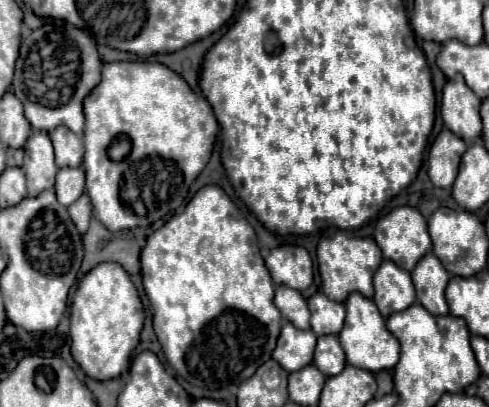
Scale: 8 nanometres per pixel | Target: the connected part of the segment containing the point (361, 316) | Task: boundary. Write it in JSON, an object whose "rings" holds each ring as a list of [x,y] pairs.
{"rings":[[[355,292],[355,294],[347,296],[345,310],[347,310],[347,318],[345,318],[343,330],[339,332],[339,344],[343,346],[347,364],[363,368],[363,370],[371,370],[371,372],[391,370],[399,362],[399,342],[387,330],[385,318],[379,314],[375,302],[371,298],[363,298],[363,294]]]}

